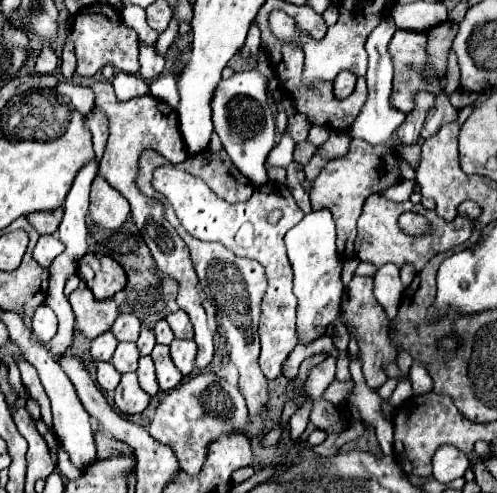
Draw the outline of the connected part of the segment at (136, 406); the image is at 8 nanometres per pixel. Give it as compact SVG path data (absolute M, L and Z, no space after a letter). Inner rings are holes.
M136 372L122 376L118 388L114 390L114 402L124 414L140 414L148 406L150 396L140 388Z

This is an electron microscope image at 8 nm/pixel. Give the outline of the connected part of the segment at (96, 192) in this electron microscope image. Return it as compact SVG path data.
M96 176L90 192L90 218L102 228L120 228L130 214L128 200L102 176Z

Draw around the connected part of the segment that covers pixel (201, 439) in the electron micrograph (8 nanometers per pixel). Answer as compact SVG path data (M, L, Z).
M204 372L192 378L190 382L170 390L166 398L162 398L148 432L158 442L174 450L178 464L184 472L198 474L202 470L206 446L210 444L210 440L214 440L220 432L242 430L246 422L248 422L248 410L238 386L222 380L212 372Z

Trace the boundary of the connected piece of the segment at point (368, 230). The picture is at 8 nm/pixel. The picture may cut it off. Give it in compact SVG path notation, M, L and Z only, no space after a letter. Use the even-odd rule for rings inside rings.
M372 194L362 208L362 216L358 218L358 236L356 236L356 256L362 262L372 262L376 268L392 262L396 266L402 266L406 262L410 262L416 270L422 270L424 264L436 256L438 252L450 250L458 244L462 244L464 240L468 240L468 236L472 234L472 220L464 218L464 216L456 216L454 222L444 222L442 218L438 218L434 212L426 210L422 204L412 204L402 202L396 204L388 198L384 198L382 194ZM404 212L418 212L422 216L428 218L430 226L432 226L432 234L430 236L410 236L404 234L404 230L400 230L398 226L398 216Z

